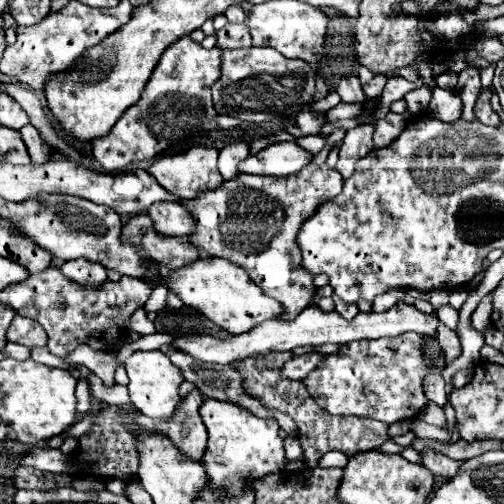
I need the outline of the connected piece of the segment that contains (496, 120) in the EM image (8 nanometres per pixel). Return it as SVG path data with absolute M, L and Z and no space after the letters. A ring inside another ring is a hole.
M493 90L481 92L479 98L477 98L477 104L475 104L475 110L473 112L475 112L475 118L481 120L483 124L487 124L487 126L499 126L501 124L501 118L493 112L493 108L489 104L491 94L493 94Z

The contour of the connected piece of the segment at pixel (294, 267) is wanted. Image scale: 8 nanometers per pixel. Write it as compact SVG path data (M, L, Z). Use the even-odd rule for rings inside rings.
M309 162L301 172L285 178L239 174L233 180L227 180L217 190L201 192L191 200L181 200L195 220L195 230L189 234L189 240L197 248L203 248L209 256L227 258L237 266L241 266L267 296L275 298L283 306L281 320L293 320L307 306L311 306L317 290L313 284L315 276L301 266L301 248L297 244L297 232L301 224L307 218L311 218L323 202L333 200L341 192L341 188L343 188L343 176L335 168L329 168L327 164L317 166L315 162Z

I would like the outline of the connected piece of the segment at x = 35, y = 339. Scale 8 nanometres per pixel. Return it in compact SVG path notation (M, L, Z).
M15 316L7 330L7 342L35 348L47 344L47 334L43 332L43 328L39 328L39 324L35 324L35 320L27 320L25 316Z

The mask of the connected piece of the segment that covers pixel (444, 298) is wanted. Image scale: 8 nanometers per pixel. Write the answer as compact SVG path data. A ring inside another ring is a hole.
M430 290L426 291L425 294L429 296L429 302L434 308L433 314L435 315L437 315L439 307L449 303L448 290Z

